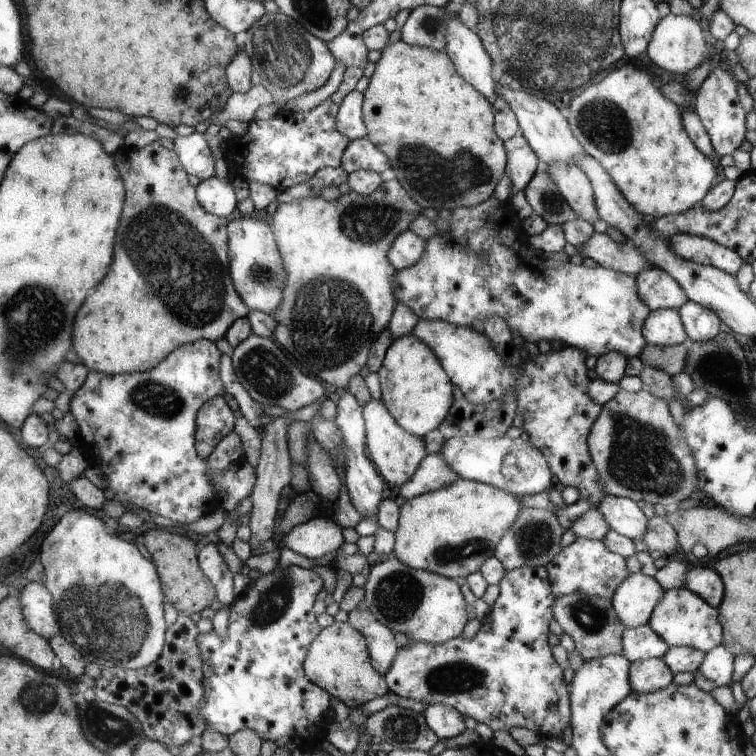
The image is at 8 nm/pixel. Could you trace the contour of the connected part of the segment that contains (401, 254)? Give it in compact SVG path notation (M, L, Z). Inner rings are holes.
M410 230L401 232L388 254L393 267L399 271L414 266L424 256L426 243Z

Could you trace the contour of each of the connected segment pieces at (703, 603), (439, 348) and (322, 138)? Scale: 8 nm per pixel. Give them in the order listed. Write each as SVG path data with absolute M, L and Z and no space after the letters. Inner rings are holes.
M685 586L670 589L653 612L649 625L671 647L688 647L708 653L715 646L722 645L723 630L719 623L719 612L709 602Z
M419 319L412 333L435 352L445 371L452 378L453 385L462 390L464 400L470 404L496 403L506 395L513 395L517 404L517 414L524 420L525 437L546 457L552 474L564 487L576 488L581 498L586 498L592 507L598 507L610 494L607 494L605 484L601 483L600 472L592 459L588 440L593 424L600 418L604 405L596 402L587 391L590 384L590 378L586 374L588 368L584 364L587 352L572 345L563 345L559 349L551 348L551 351L544 354L539 352L537 356L530 356L531 359L522 360L521 368L513 367L506 363L481 329L479 326L465 327L440 319Z
M348 67L336 92L318 106L303 112L281 109L267 121L252 120L247 132L228 140L224 153L231 178L241 177L272 186L279 192L312 178L324 167L340 167L350 139L338 129L337 116L341 104L364 76L363 69Z

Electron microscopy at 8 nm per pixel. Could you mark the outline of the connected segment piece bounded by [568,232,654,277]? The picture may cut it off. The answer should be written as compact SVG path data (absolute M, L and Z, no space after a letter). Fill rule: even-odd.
M595 232L580 246L569 247L568 250L578 253L582 258L592 258L596 264L604 268L635 277L642 269L654 267L631 242L616 243L606 233Z

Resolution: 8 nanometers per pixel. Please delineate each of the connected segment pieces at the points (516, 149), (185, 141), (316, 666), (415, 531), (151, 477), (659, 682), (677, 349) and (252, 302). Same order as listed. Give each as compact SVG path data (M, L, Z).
M520 128L512 138L503 141L503 143L506 146L506 154L508 154L506 176L512 182L508 201L512 202L512 197L519 190L524 190L541 165L537 154L530 148Z
M197 131L185 137L178 135L173 144L172 150L177 152L186 172L197 176L201 181L215 175L215 159L203 133Z
M334 621L321 629L321 634L314 640L306 655L304 671L314 684L351 709L361 708L369 700L390 692L385 676L374 668L365 636L348 622Z
M458 478L437 491L407 499L399 508L399 521L394 531L395 557L417 571L428 571L450 579L467 577L480 571L482 563L494 556L502 535L523 508L513 493Z
M197 340L178 347L160 364L141 373L107 375L89 371L84 386L73 392L71 411L80 427L79 449L90 465L99 466L108 477L107 498L134 504L152 514L160 514L179 525L194 524L218 508L218 493L208 474L226 471L244 458L238 432L232 431L206 457L196 452L196 414L206 401L226 395L224 381L218 376L220 352L214 341Z
M652 657L641 661L632 661L629 666L629 679L634 693L652 692L672 683L674 674L663 658Z
M692 340L673 347L646 344L638 357L646 367L654 367L673 377L675 374L684 372L685 360L689 354L689 342Z
M250 216L233 219L228 224L228 258L232 284L249 310L273 316L283 302L287 270L271 226Z

